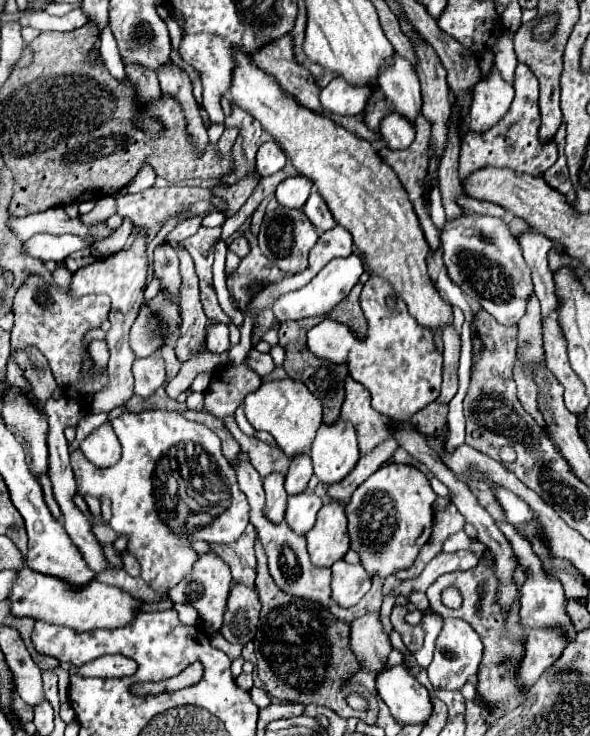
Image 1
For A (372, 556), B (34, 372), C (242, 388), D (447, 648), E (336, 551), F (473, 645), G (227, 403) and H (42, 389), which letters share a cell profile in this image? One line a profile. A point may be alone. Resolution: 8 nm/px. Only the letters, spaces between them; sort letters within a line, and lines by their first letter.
A
B H
C G
D F
E

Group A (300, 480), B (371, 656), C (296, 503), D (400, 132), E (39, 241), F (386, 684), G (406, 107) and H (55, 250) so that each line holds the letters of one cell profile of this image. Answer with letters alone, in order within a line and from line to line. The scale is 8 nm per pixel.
A
B
C
D
E H
F
G

